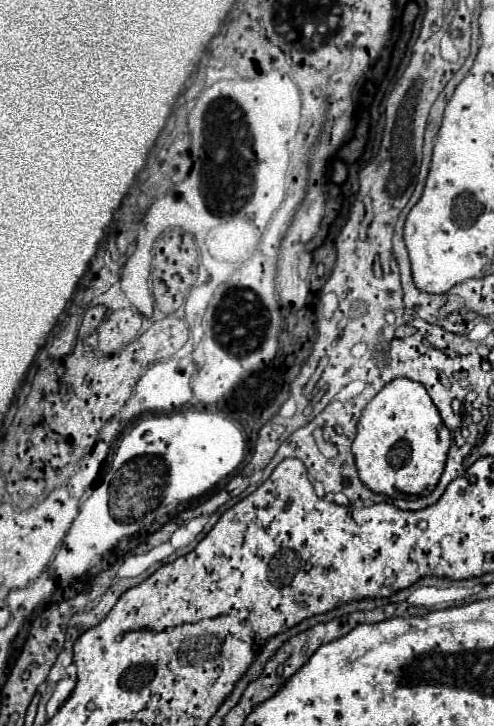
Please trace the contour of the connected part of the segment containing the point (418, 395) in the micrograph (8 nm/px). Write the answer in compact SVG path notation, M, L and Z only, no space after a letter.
M395 378L363 408L353 442L359 478L367 488L387 496L421 496L433 491L445 468L449 442L441 440L443 420L421 382Z

